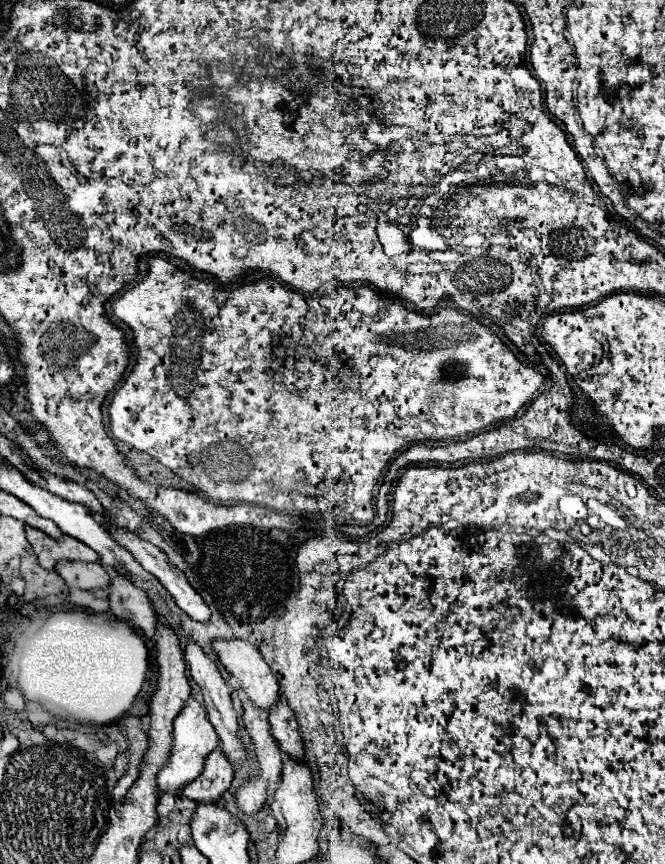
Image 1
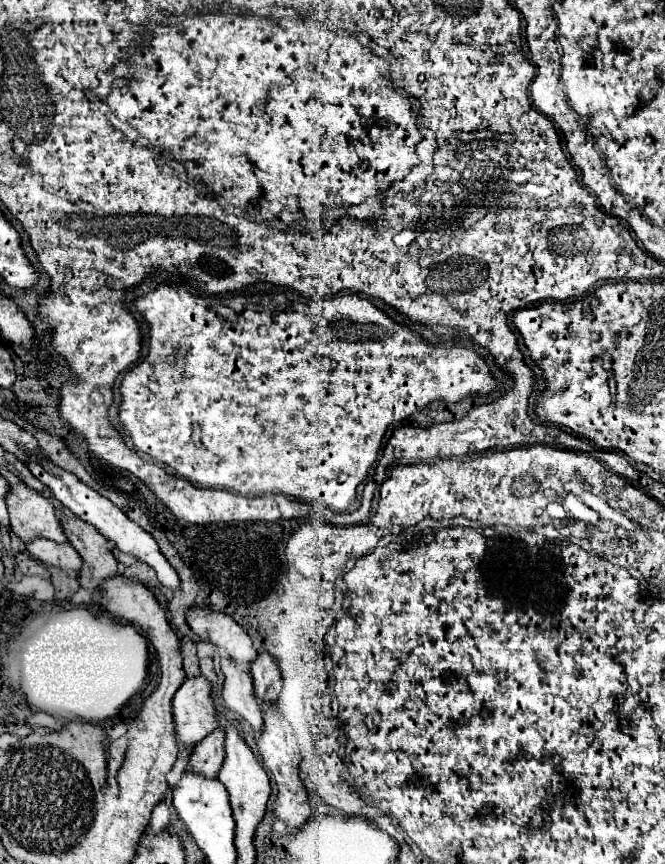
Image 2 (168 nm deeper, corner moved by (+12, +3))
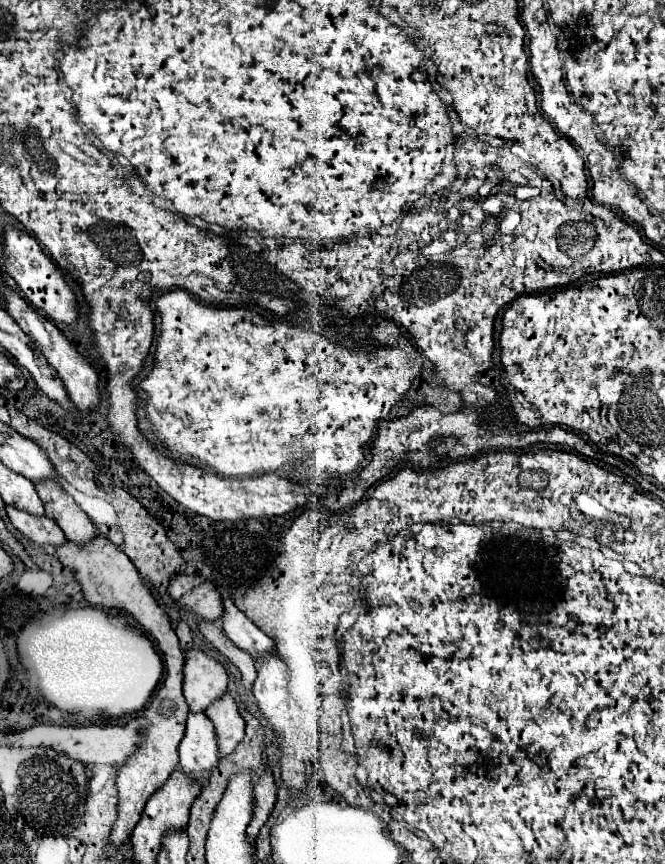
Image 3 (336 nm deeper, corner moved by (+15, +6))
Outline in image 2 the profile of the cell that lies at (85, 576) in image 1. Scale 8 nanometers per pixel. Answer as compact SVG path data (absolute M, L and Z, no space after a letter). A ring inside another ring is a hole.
M36 538L36 540L30 540L26 544L28 552L44 562L46 566L56 566L56 568L62 568L62 570L74 570L78 572L80 570L80 556L76 554L76 550L72 548L72 544L56 544L52 540L44 540L44 538Z

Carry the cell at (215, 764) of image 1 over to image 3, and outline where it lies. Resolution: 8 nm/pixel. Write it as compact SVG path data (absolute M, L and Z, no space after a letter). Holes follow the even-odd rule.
M223 695L205 711L205 715L215 727L219 755L227 757L233 753L245 731L245 723L237 711L237 701L231 695Z

